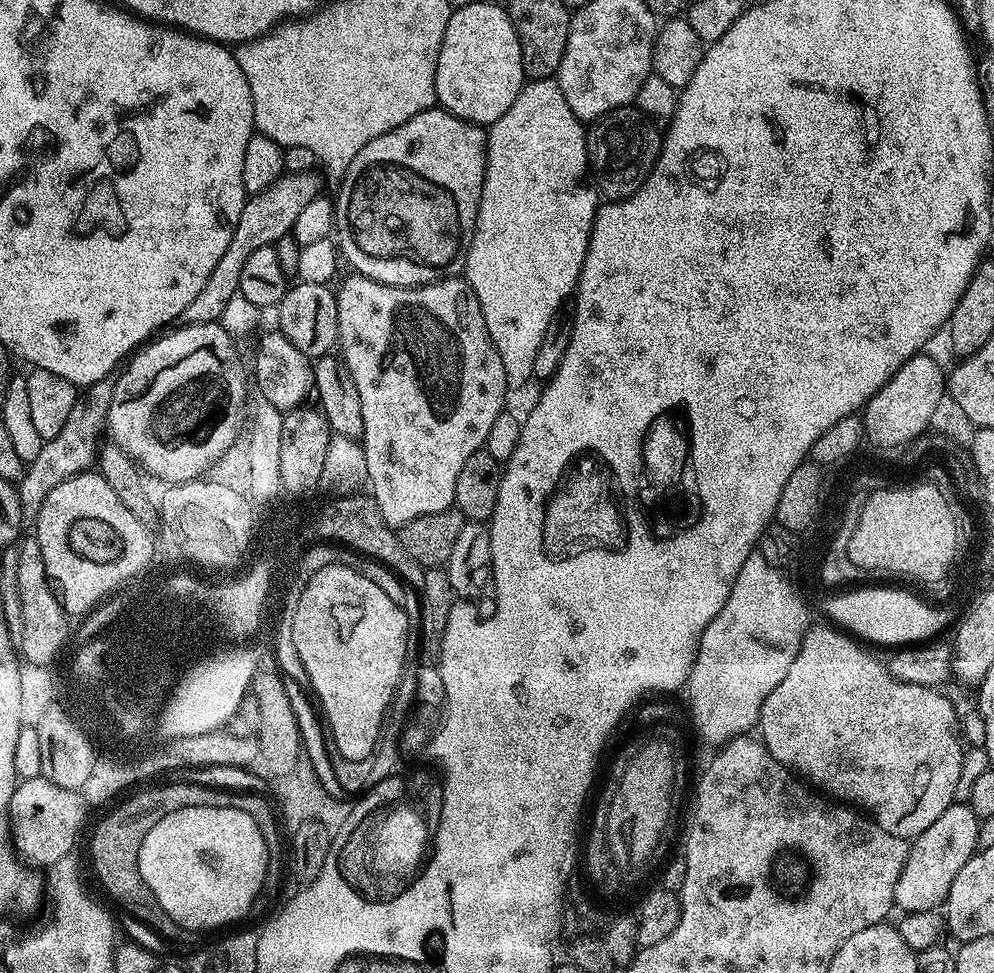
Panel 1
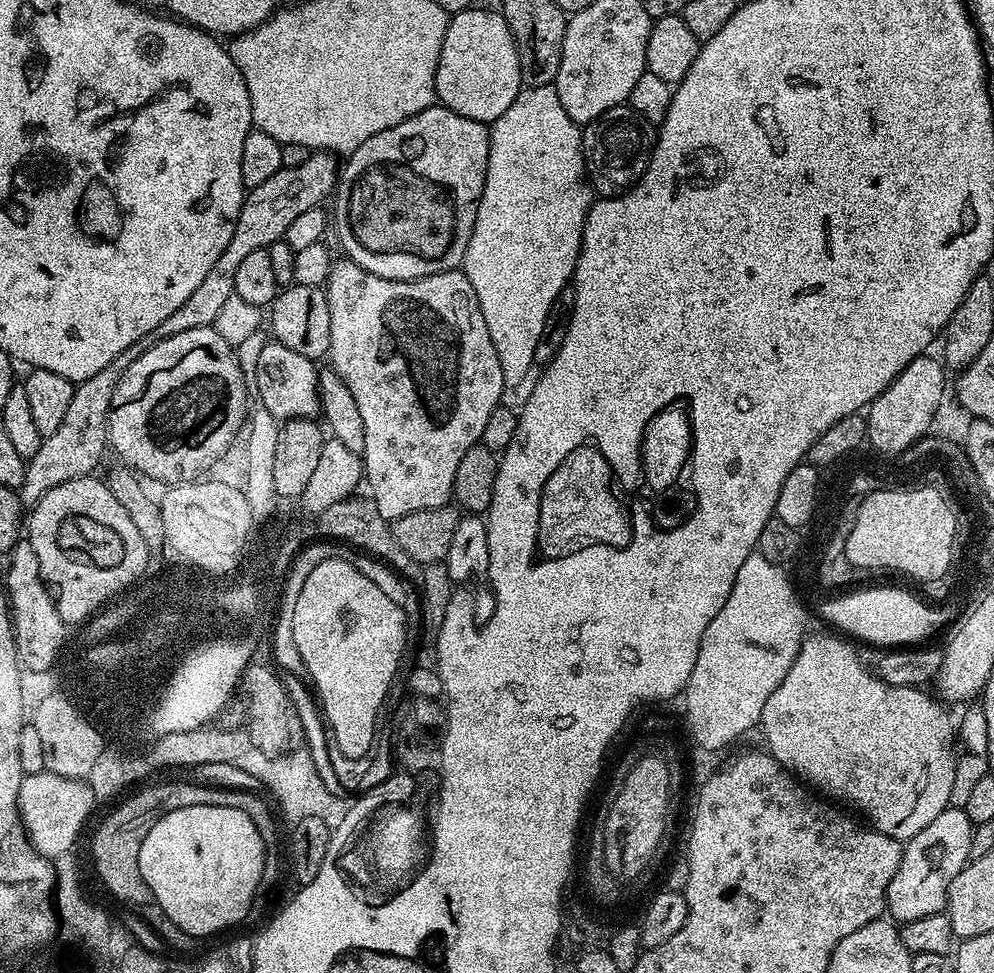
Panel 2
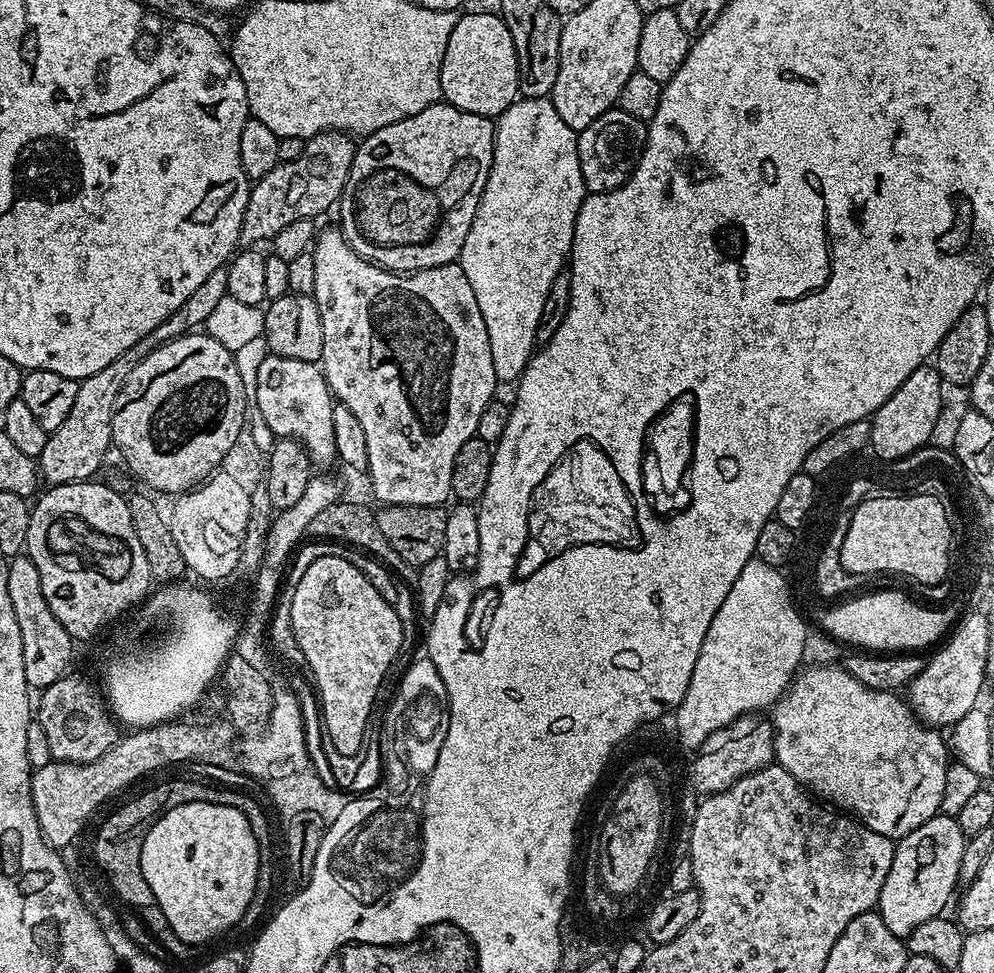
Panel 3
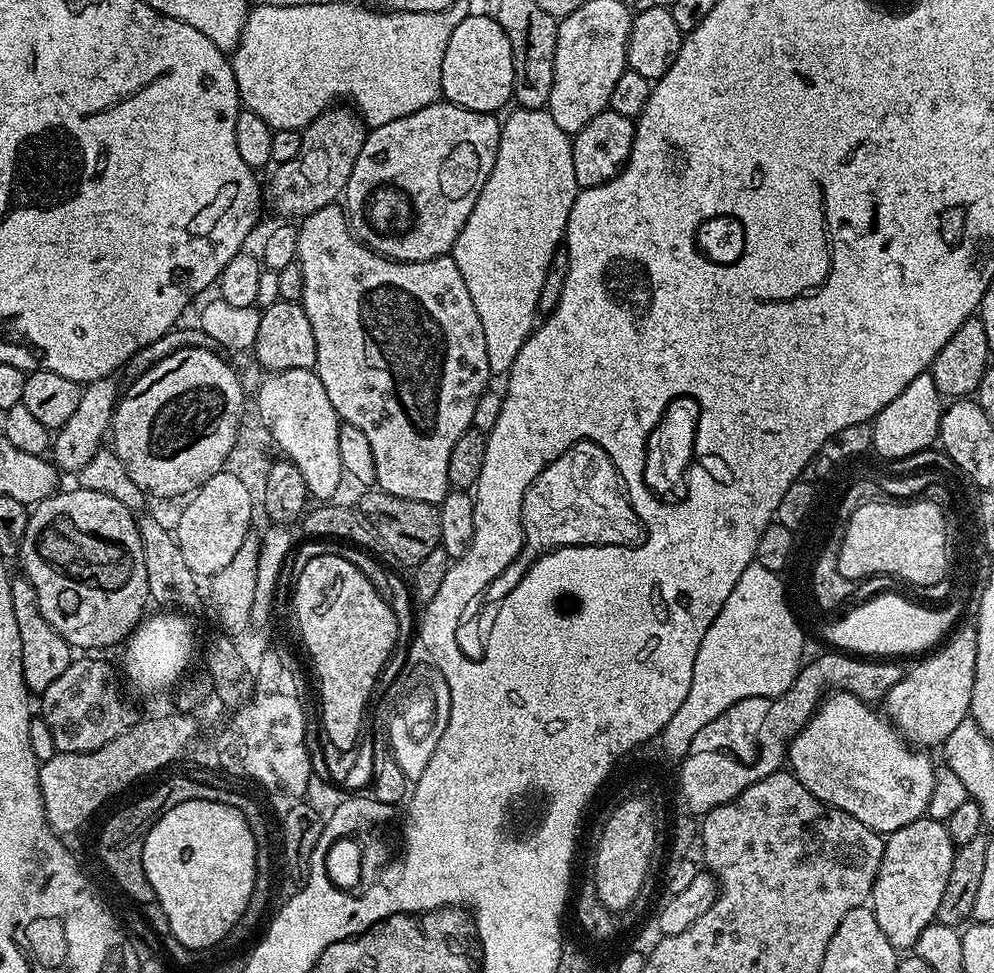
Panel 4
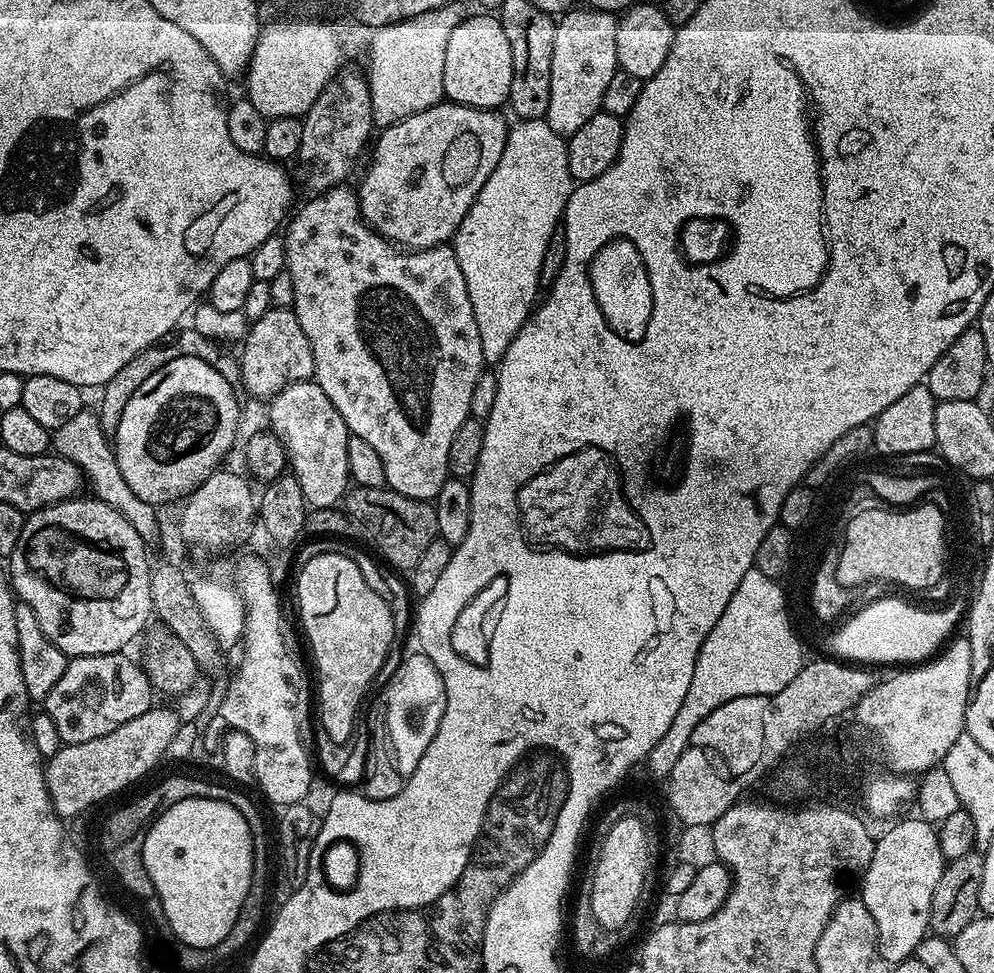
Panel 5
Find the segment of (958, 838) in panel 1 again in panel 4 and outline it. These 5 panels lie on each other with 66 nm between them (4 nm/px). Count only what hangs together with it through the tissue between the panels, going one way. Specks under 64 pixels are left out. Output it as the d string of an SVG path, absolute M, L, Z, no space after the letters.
M925 814L919 820L910 822L910 826L902 826L902 830L887 833L882 854L882 866L878 866L878 878L872 887L870 907L874 918L878 918L878 926L882 926L882 934L890 938L890 946L897 950L915 949L918 934L926 930L926 926L934 923L938 914L938 902L942 902L942 894L946 891L946 882L950 879L950 862L954 862L957 845L953 844L948 825L943 819L931 820Z

